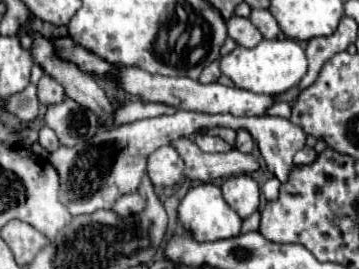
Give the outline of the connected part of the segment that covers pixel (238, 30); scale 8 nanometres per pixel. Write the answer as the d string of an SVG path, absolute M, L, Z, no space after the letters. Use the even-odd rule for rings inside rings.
M232 17L228 21L228 35L242 47L256 47L262 41L260 31L244 17Z

